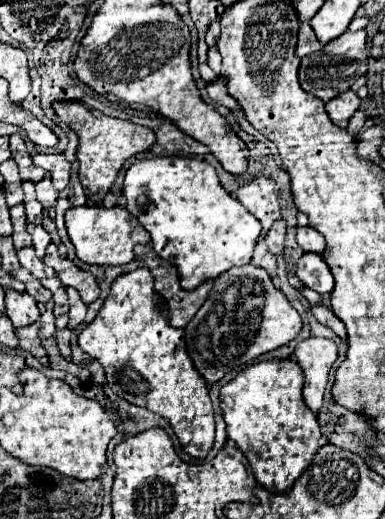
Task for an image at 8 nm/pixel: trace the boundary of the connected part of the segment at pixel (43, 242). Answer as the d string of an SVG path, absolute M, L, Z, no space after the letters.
M33 225L33 227L29 229L29 233L31 233L31 237L33 237L33 247L35 247L35 251L37 251L37 257L43 259L45 249L47 249L47 245L51 243L51 235L49 235L41 225Z

